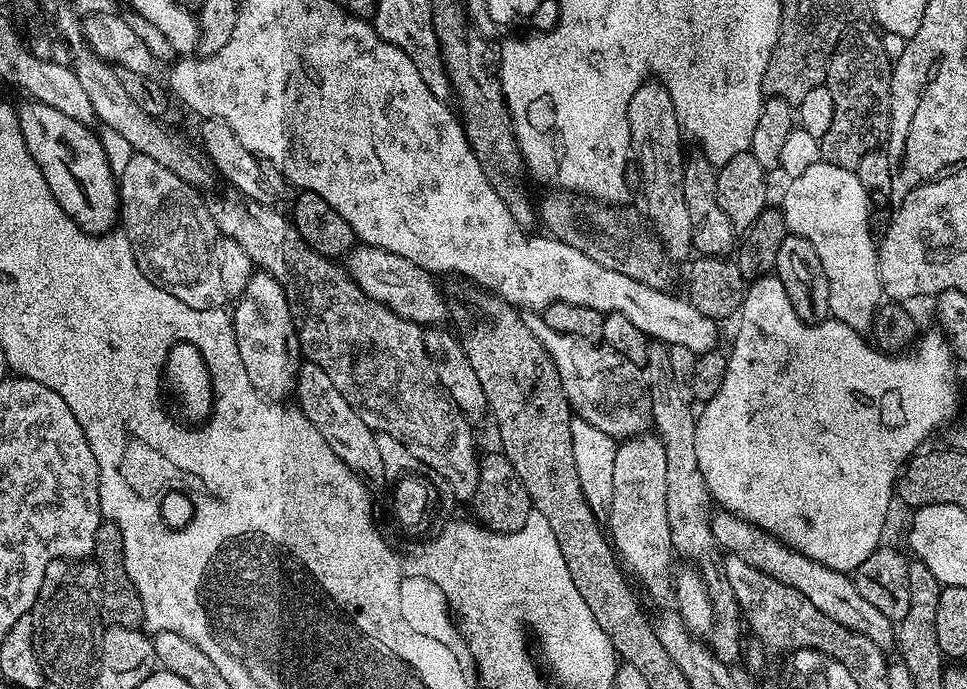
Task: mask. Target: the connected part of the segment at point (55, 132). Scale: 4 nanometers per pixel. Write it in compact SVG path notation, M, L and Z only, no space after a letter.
M29 99L27 103L18 108L22 138L38 170L42 170L42 178L46 178L46 186L50 186L50 194L54 194L58 206L62 206L62 210L66 210L68 217L84 232L103 236L113 231L117 227L120 210L118 176L111 170L99 135L89 125L62 114L62 110L54 110L54 106L46 106L34 99Z

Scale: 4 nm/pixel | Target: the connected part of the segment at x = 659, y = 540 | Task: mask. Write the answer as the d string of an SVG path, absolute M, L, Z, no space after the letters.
M645 434L621 440L616 448L613 504L606 517L607 535L621 565L640 579L641 586L656 600L667 596L669 599L674 592L674 551L666 518L665 447L657 435Z

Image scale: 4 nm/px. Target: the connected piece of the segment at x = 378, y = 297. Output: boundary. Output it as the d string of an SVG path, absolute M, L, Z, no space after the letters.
M367 246L353 247L352 251L347 253L346 261L347 260L346 271L348 275L352 277L352 281L370 298L374 298L376 302L382 302L382 306L394 310L394 314L398 314L402 318L406 318L415 324L421 326L443 325L440 323L448 316L449 301L446 299L446 296L446 301L444 301L444 296L440 293L439 286L432 281L435 280L433 273L428 272L424 268L420 268L414 262L410 262L398 254L390 254L390 250L382 250L381 248L370 248Z

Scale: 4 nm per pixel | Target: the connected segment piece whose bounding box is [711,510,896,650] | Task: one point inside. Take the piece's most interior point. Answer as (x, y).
(835, 593)

